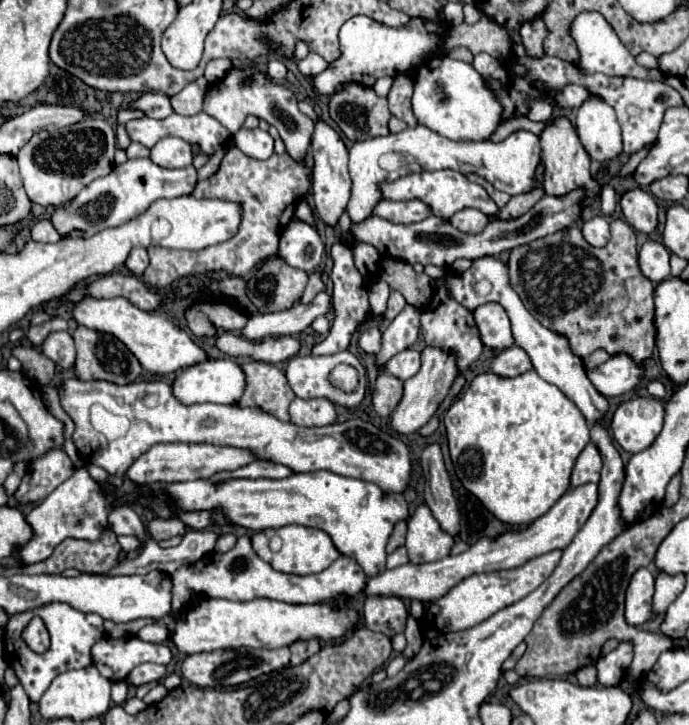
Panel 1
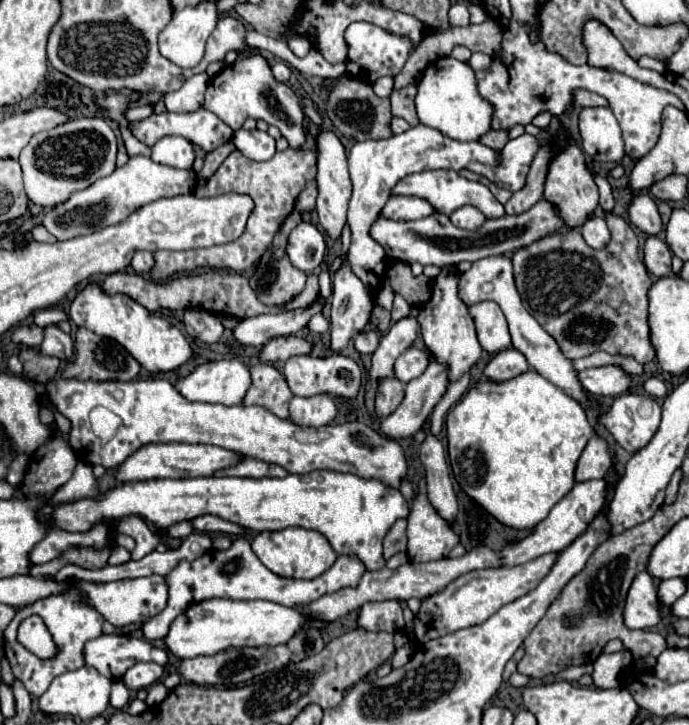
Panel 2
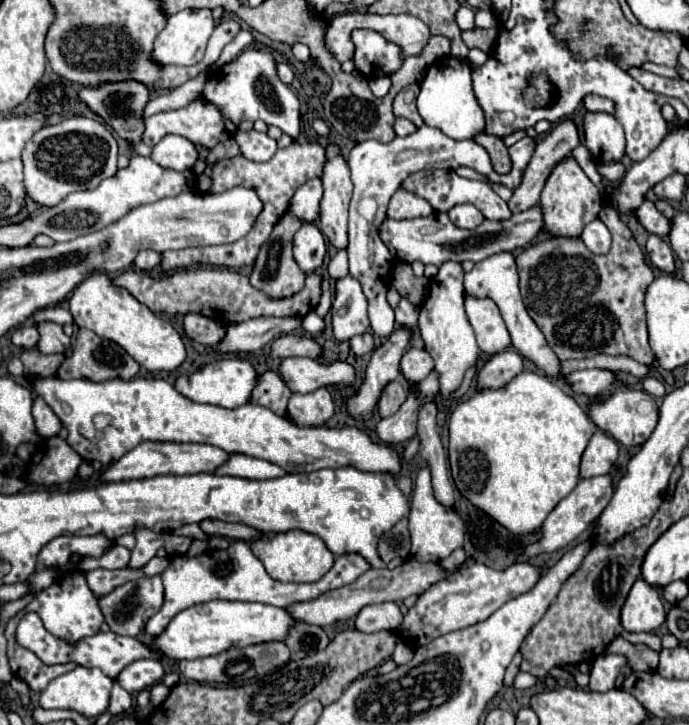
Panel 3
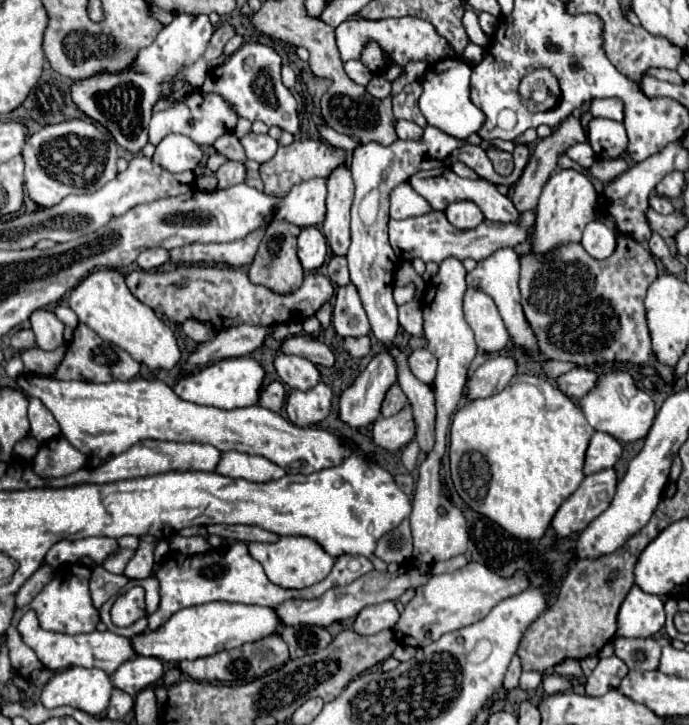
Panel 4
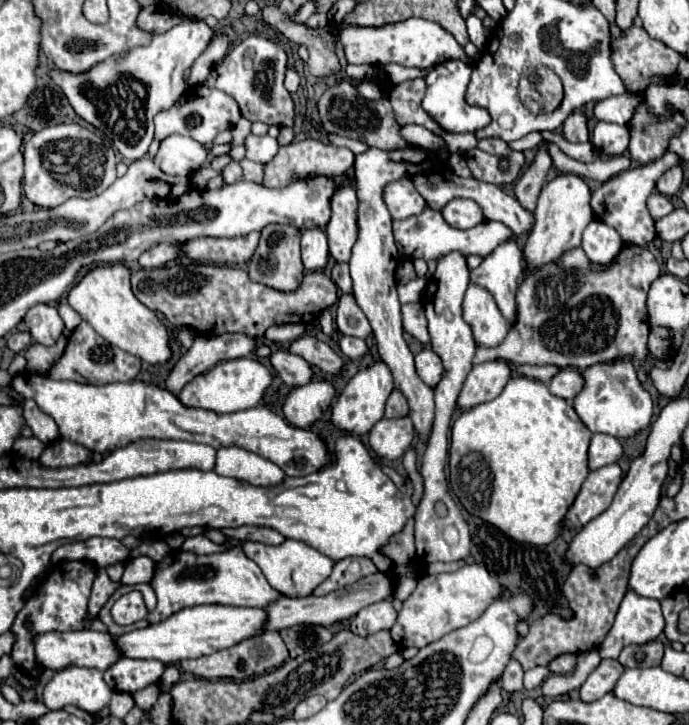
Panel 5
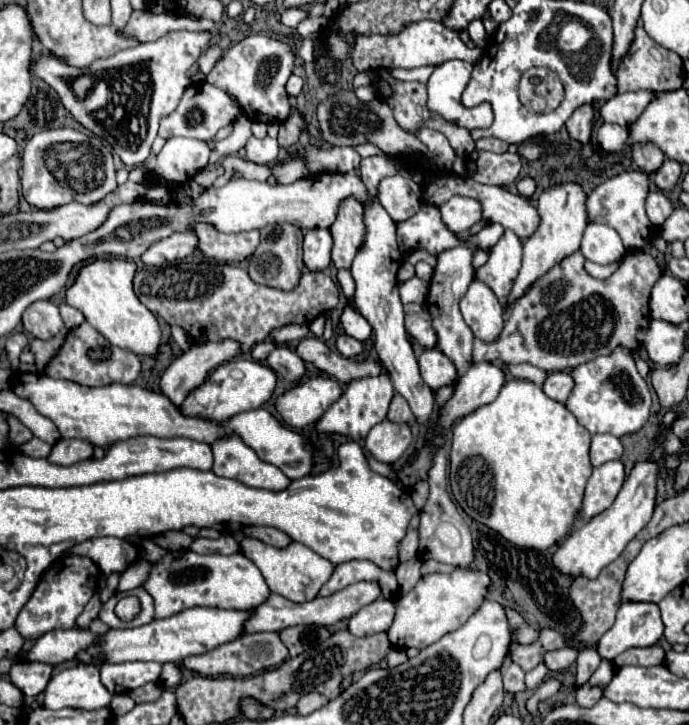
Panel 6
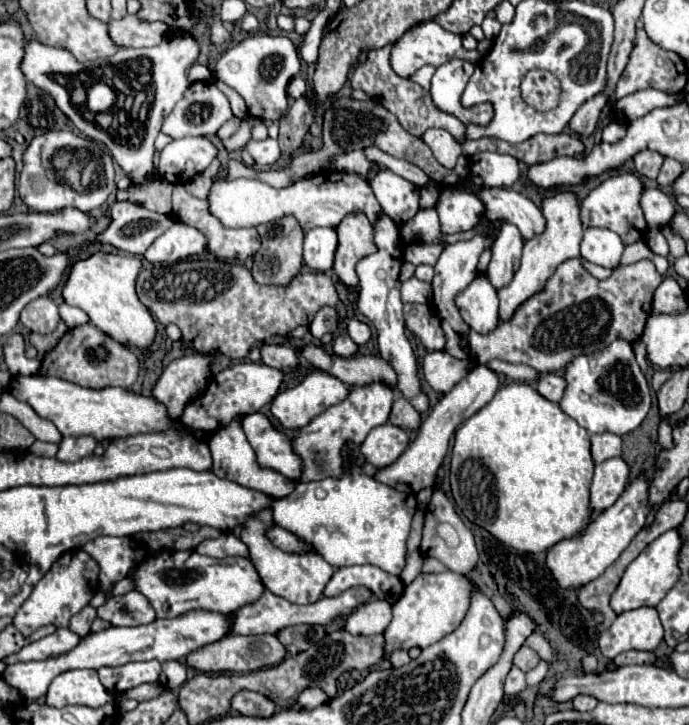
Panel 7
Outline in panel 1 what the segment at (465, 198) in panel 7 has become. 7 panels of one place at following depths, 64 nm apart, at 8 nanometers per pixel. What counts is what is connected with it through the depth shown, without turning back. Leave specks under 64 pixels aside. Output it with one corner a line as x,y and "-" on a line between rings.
464,208
460,212
456,212
452,218
450,218
450,224
464,232
464,234
478,234
484,230
484,226
490,222
490,216
482,214
480,210
476,208

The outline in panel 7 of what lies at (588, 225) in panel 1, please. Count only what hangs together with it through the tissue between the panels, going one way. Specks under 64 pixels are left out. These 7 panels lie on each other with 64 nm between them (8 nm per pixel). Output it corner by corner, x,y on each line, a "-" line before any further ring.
586,228
580,246
584,260
590,260
604,268
616,268
622,252
624,244
616,232
608,228

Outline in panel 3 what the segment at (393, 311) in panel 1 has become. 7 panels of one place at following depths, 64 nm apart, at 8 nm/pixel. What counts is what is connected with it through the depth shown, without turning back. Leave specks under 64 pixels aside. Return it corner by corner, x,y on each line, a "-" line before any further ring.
402,298
396,306
396,324
404,324
404,326
416,326
416,318
418,318
418,308
412,306
406,298

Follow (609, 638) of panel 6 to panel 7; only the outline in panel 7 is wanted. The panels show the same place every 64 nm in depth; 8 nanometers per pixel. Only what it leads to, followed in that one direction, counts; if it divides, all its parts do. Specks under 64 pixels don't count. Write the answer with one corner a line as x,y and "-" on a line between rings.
652,606
626,610
616,616
614,624
600,636
600,652
616,658
626,650
654,650
664,636
658,612

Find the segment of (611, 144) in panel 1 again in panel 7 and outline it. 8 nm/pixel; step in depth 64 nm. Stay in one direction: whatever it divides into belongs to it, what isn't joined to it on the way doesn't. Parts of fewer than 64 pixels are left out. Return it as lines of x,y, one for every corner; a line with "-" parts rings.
610,122
604,130
602,130
602,142
614,144
618,140
622,140
626,136
626,126
618,124
618,122

